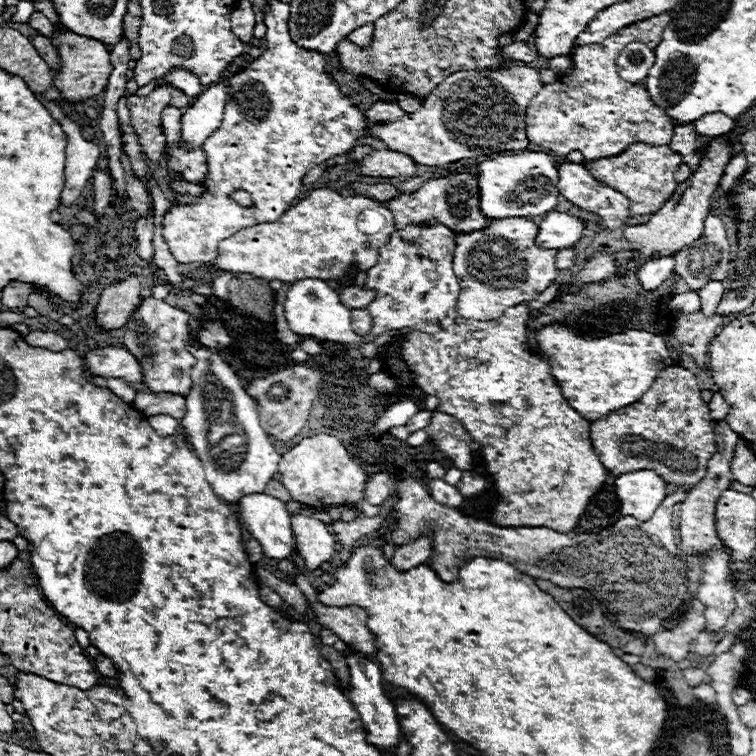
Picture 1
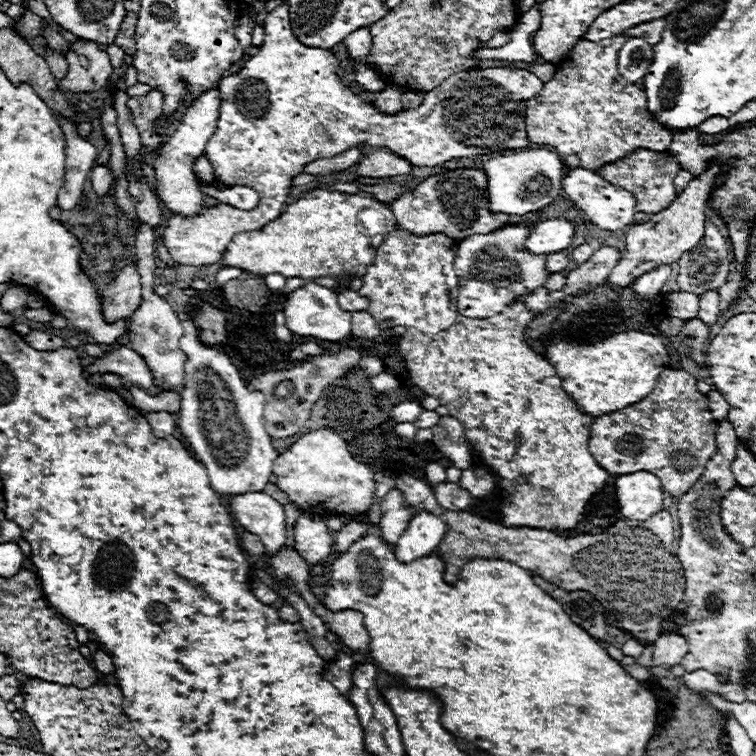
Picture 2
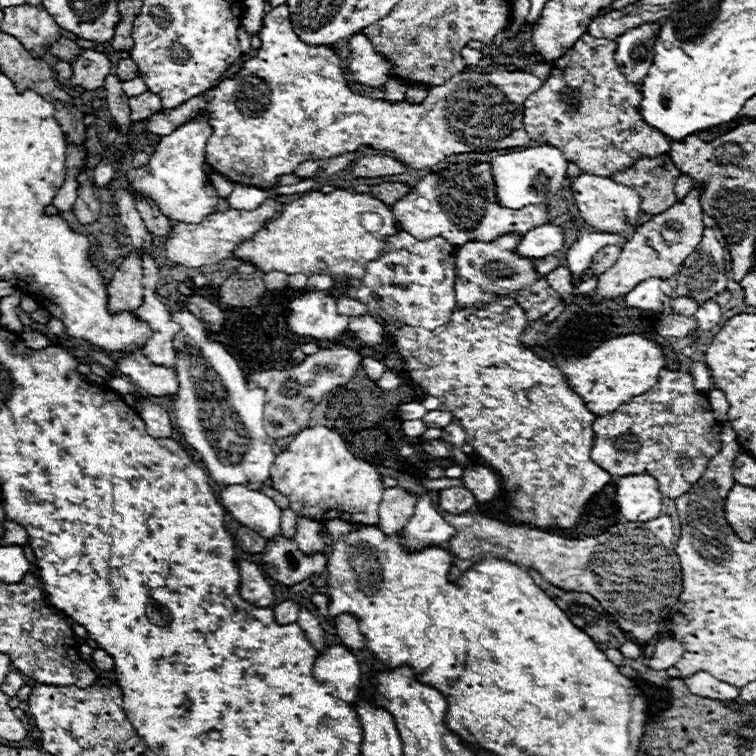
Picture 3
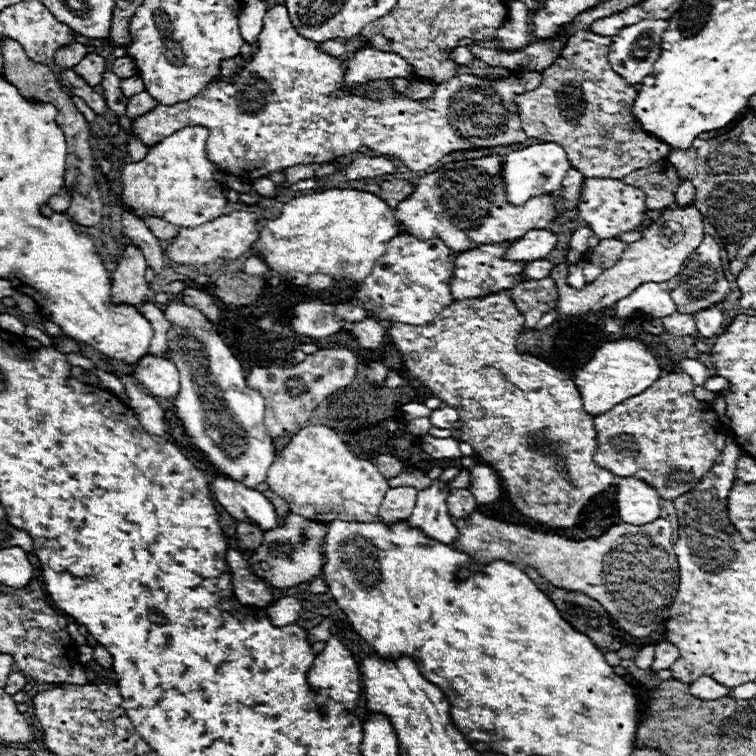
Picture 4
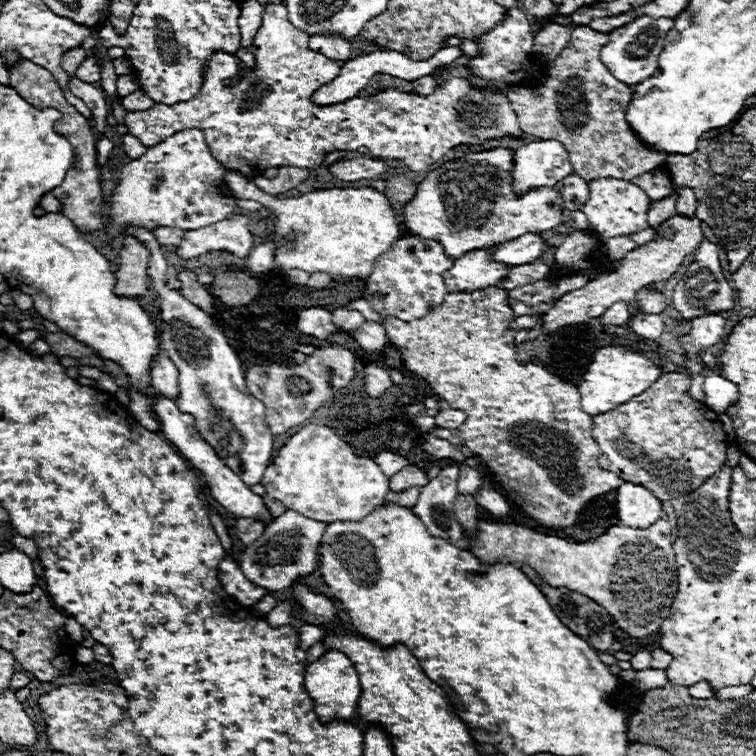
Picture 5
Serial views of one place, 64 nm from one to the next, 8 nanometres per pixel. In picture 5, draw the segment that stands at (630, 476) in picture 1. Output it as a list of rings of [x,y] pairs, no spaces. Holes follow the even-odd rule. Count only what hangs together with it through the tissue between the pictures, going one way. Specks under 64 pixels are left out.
[[[622,480],[616,498],[618,520],[626,526],[646,528],[662,518],[662,502],[642,484]]]

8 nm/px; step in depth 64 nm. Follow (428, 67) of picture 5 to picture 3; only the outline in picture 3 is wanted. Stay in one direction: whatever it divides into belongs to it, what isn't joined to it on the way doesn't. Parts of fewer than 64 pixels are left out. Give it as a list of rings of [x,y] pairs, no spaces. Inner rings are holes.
[[[358,32],[348,40],[350,48],[350,78],[358,84],[378,88],[390,78],[392,64],[388,64],[380,54],[374,52],[366,34]],[[474,48],[462,50],[462,58],[468,62],[468,66],[478,66],[484,56],[486,56],[486,54],[484,54],[482,50],[474,50]]]

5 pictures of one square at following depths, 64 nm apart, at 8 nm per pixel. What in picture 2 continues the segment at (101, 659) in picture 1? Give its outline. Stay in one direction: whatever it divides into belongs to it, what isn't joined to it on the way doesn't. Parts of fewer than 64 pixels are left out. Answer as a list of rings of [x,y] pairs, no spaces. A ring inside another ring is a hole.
[[[98,650],[94,654],[94,668],[102,674],[112,674],[114,672],[114,664],[112,664],[112,658],[108,654],[104,654],[102,650]]]

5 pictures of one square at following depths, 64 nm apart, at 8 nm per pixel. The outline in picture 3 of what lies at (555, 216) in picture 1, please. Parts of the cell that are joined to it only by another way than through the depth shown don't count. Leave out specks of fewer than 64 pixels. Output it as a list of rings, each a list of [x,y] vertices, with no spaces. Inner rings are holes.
[[[544,224],[524,234],[516,252],[528,258],[546,258],[564,246],[564,228],[556,224]]]

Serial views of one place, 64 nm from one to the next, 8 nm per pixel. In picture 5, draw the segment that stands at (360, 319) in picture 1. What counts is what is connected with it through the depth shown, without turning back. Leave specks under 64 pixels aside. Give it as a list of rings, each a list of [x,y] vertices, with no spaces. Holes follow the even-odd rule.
[[[364,322],[360,328],[356,328],[352,332],[352,338],[366,352],[376,352],[376,350],[382,350],[386,346],[384,326],[376,324],[376,322]]]

